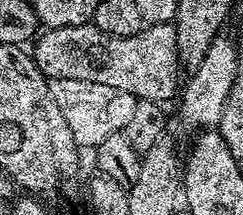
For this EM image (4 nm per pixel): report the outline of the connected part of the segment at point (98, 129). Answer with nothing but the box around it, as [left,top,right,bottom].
[49,79,137,149]

